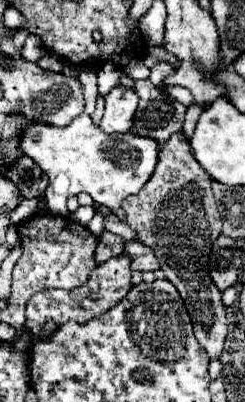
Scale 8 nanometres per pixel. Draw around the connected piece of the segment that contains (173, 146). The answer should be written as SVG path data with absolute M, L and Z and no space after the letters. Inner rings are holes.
M181 131L171 135L171 139L161 147L159 163L151 179L137 195L127 197L121 207L127 213L127 225L137 233L137 241L155 251L165 277L183 297L197 341L205 347L211 359L219 357L229 333L229 325L221 291L207 275L207 259L211 245L221 235L221 215L211 193L211 177L193 157L189 141Z

